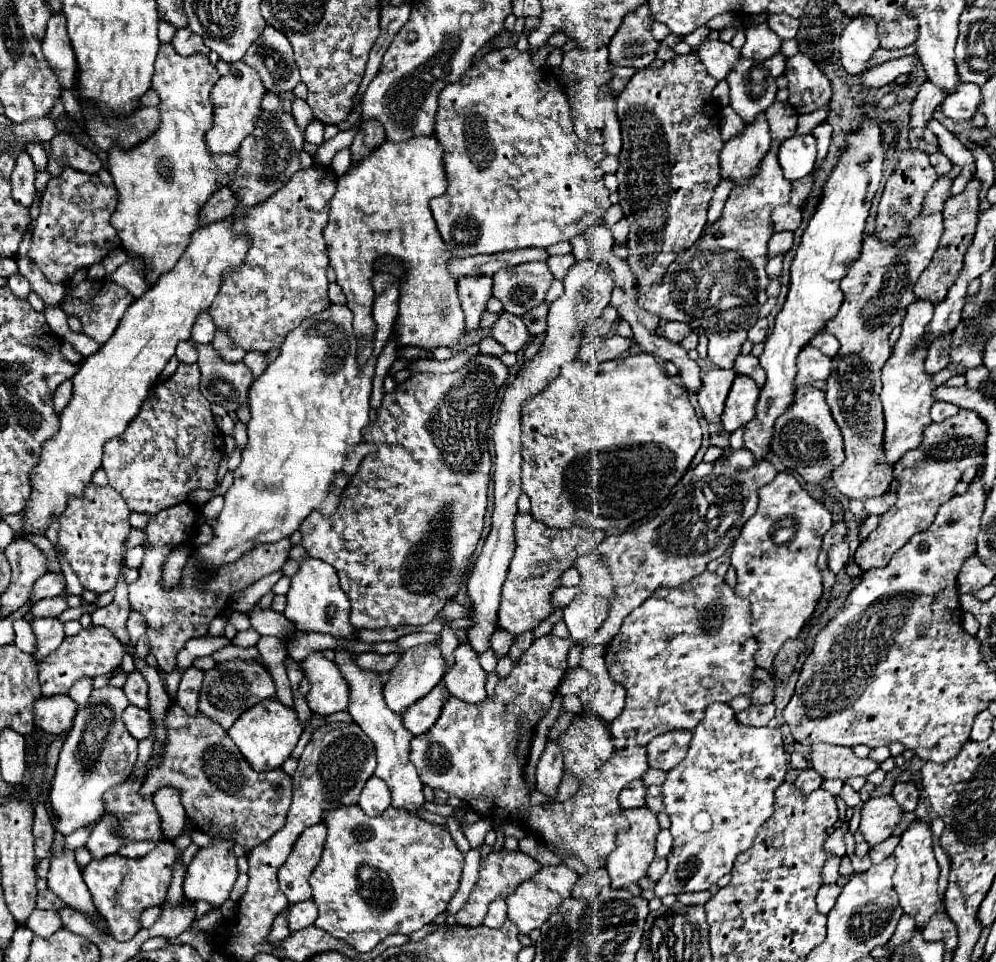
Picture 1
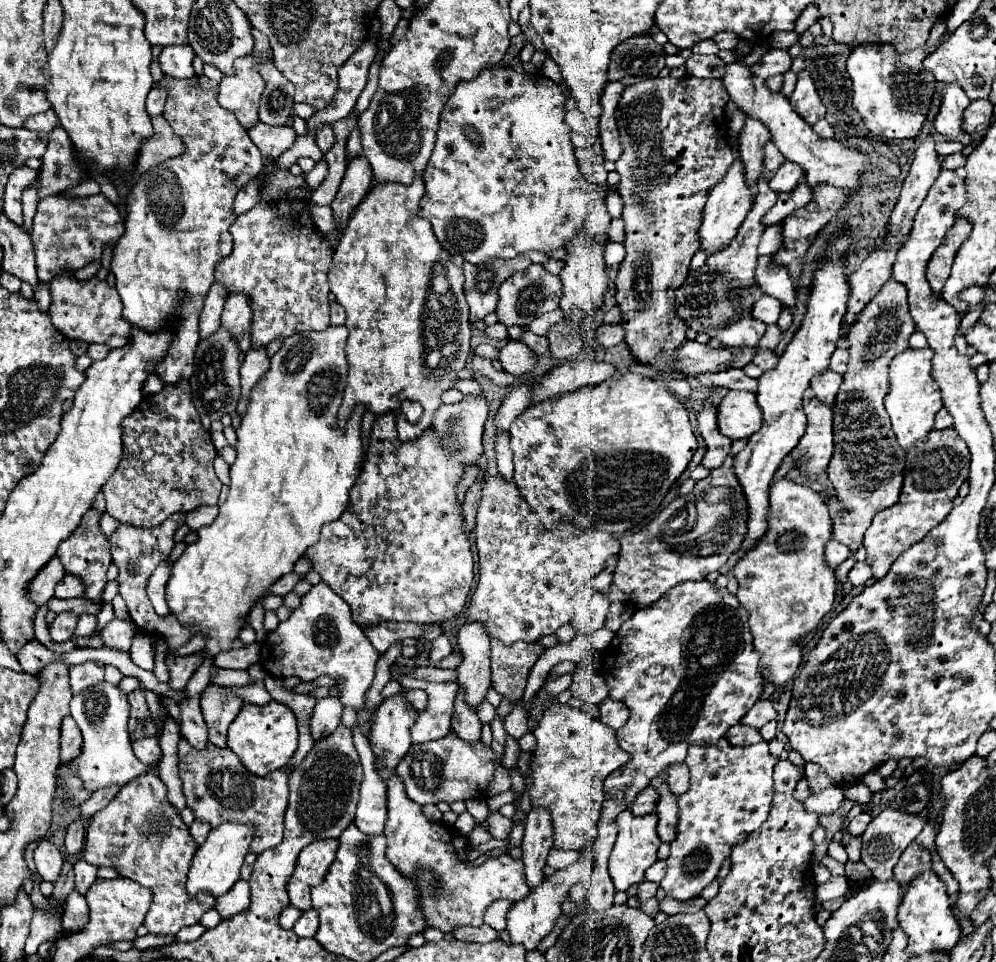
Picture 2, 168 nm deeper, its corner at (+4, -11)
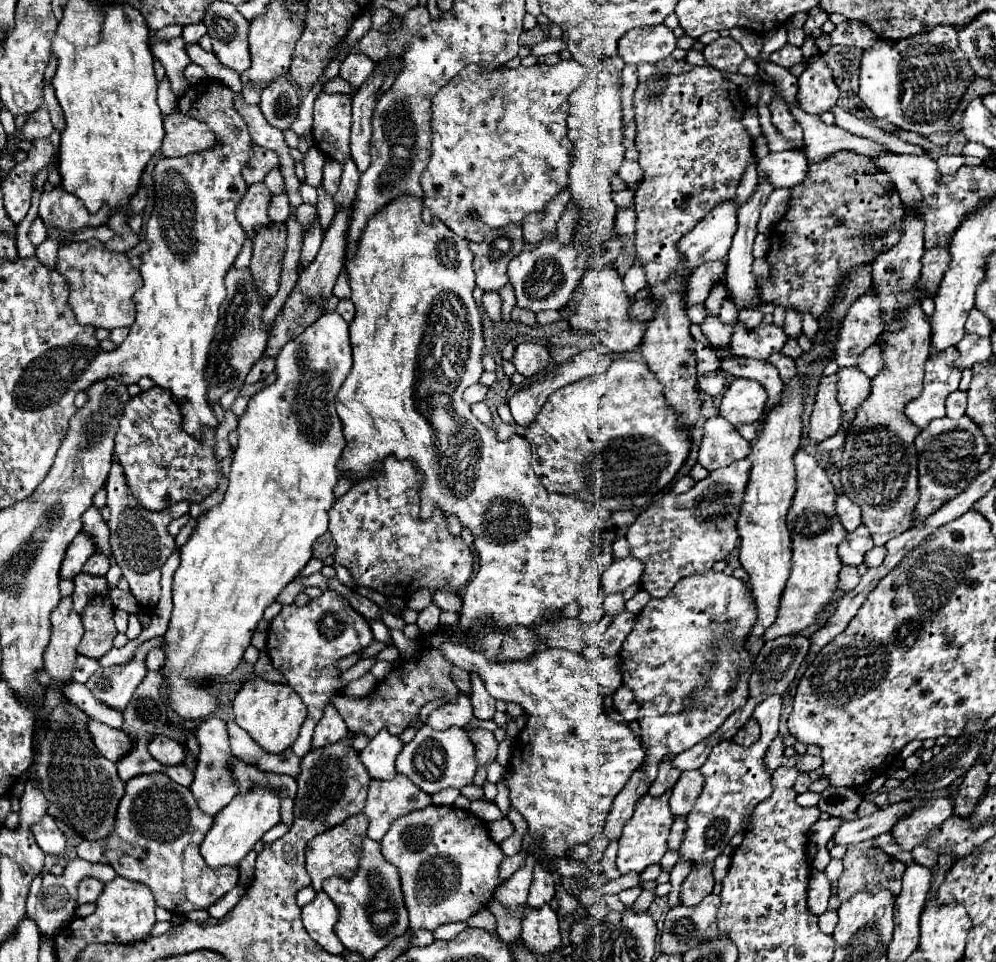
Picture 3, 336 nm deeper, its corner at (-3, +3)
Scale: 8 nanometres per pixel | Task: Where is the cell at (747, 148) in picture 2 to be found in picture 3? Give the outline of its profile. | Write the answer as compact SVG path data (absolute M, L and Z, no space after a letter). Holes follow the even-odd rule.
M760 178L758 184L756 184L756 190L752 192L752 196L746 200L746 204L742 204L738 208L738 230L734 234L734 240L732 240L732 248L728 252L728 260L726 260L726 284L728 288L732 290L732 296L736 300L738 306L756 306L754 304L754 296L756 296L756 280L752 276L752 244L754 244L754 238L756 238L756 224L758 224L758 218L760 218L760 210L768 198L768 194L772 192L772 184L768 182L768 178Z

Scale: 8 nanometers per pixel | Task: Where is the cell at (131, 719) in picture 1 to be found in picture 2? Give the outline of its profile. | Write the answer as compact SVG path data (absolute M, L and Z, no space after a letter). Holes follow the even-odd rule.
M143 738L143 740L133 742L133 752L135 752L135 756L137 756L143 764L147 764L147 766L159 764L161 758L163 758L157 738Z

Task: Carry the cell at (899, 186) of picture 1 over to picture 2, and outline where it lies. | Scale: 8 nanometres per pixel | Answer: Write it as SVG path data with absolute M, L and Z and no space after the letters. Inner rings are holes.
M877 240L877 246L869 252L865 262L857 272L853 272L849 280L849 300L847 300L847 312L843 326L853 326L857 322L857 316L869 300L881 290L881 286L891 278L891 266L895 262L895 250L887 250L883 246L883 240Z

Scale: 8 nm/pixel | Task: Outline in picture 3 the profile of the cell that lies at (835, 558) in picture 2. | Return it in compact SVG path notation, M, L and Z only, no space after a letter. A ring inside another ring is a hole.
M844 494L838 496L838 500L836 500L836 514L848 534L854 532L862 524L860 522L860 508L856 504L848 502L848 498L844 498Z

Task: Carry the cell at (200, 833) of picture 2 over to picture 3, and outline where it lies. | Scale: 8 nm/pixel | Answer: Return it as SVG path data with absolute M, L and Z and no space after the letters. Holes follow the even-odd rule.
M204 718L196 728L196 736L200 742L200 756L198 756L198 766L196 766L196 774L194 774L194 782L192 782L190 790L192 790L200 810L208 816L216 816L238 794L238 790L228 774L228 762L232 756L230 744L228 744L228 732L226 732L226 726L222 720Z

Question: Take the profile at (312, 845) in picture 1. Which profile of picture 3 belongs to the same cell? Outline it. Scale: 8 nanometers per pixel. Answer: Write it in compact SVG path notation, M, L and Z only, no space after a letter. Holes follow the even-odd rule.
M356 814L352 818L348 818L346 822L330 828L328 832L318 834L316 838L312 838L306 846L306 872L312 878L312 888L316 892L322 890L322 880L330 878L330 876L344 876L350 878L356 872L358 866L358 852L362 848L360 844L360 836L366 834L366 826L368 826L368 818L364 818L364 814Z

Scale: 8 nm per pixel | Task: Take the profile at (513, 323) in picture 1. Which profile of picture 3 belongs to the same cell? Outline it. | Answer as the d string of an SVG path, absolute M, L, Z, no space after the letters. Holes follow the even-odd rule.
M520 342L516 346L514 358L512 358L516 370L520 374L524 374L526 378L544 370L548 366L548 360L550 360L548 348L542 344L536 344L536 342Z

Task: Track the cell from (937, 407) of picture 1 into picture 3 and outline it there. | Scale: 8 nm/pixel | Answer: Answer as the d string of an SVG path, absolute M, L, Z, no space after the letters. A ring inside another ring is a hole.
M962 390L952 392L952 394L948 396L948 400L946 400L946 416L948 416L948 418L960 418L960 416L964 416L966 402L968 402L966 392L962 392Z

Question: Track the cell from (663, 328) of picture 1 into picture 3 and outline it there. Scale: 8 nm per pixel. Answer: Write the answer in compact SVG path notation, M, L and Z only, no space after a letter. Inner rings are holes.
M762 322L756 328L744 328L736 324L728 350L738 356L768 360L768 354L782 350L784 342L786 342L786 334L776 324Z

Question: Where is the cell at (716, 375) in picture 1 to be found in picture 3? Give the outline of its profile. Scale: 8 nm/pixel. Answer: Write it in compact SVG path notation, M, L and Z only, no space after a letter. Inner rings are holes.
M716 414L704 422L704 438L700 446L698 462L708 470L728 466L734 460L746 458L750 442L740 436L736 426L732 426L724 416Z

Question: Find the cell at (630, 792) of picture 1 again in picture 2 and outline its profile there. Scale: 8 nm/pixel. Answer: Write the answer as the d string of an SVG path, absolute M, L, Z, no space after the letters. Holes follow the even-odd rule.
M649 786L649 788L645 788L645 790L637 796L635 804L631 806L631 812L633 812L635 816L653 814L653 812L655 812L657 802L659 802L659 794L657 794L657 790L655 790L653 786Z

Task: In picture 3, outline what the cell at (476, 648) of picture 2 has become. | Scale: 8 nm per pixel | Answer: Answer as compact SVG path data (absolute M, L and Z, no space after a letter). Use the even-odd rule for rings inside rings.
M470 672L470 680L472 680L472 692L470 692L470 702L474 706L474 716L480 720L488 720L494 716L494 698L488 694L482 678L478 672Z

